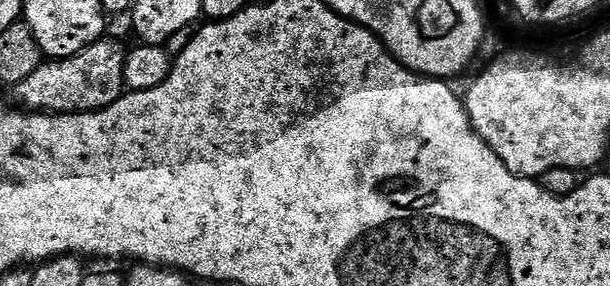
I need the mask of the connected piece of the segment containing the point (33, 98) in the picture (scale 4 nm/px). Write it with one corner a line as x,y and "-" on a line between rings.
111,36
85,46
81,52
71,58
55,58
43,61
24,81
17,83
18,98
23,107
34,112
89,112
103,110
117,98
121,98
126,85
127,47
122,47

